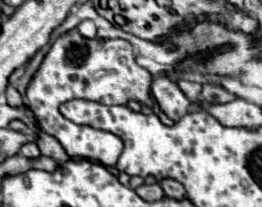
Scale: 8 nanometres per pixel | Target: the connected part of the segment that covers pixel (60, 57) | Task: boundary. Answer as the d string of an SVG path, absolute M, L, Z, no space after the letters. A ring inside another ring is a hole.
M70 29L54 41L42 65L32 75L26 87L26 105L34 113L40 129L56 137L70 157L92 159L102 165L114 167L123 150L123 141L110 132L98 131L94 127L76 125L68 121L66 117L62 117L58 107L68 99L88 99L102 105L128 105L130 101L150 105L150 101L146 101L152 99L150 83L152 83L150 71L146 71L136 63L132 45L126 39L98 39L98 37L88 39L80 35L78 29ZM98 69L112 69L114 73L100 77L96 81L94 73Z

